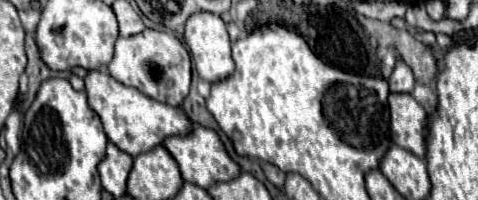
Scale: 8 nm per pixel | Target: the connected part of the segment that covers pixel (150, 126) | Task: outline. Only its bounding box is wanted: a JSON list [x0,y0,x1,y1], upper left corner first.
[85,71,193,157]

